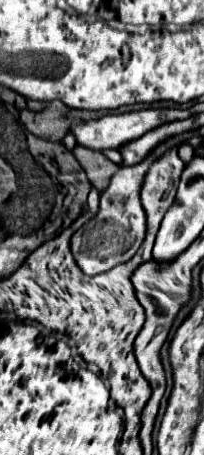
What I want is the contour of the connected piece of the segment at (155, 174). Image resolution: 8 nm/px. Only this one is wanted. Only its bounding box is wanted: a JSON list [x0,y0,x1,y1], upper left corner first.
[132,150,182,262]

